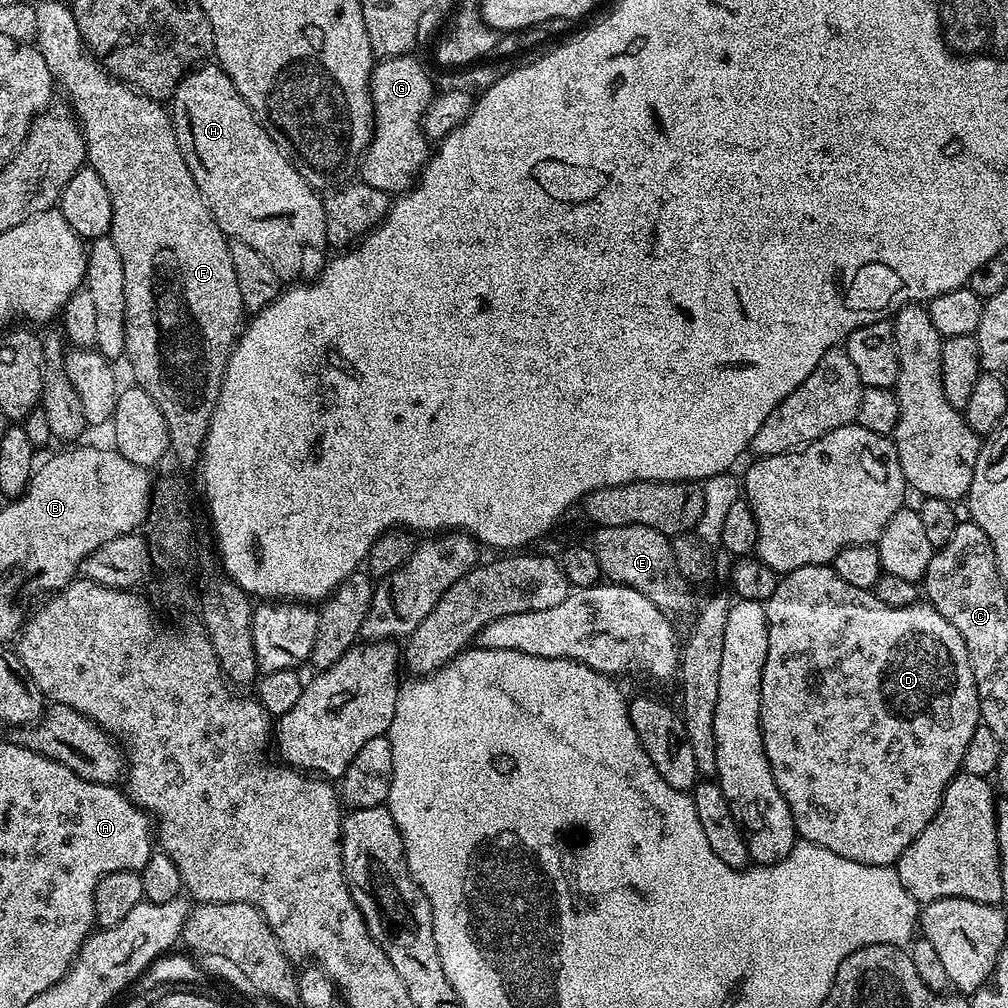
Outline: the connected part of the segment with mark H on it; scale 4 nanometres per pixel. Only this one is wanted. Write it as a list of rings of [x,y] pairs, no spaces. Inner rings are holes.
[[[201,63],[180,79],[180,85],[178,85],[170,97],[170,115],[172,117],[172,129],[176,131],[176,141],[184,155],[186,166],[198,186],[198,190],[202,194],[202,198],[206,202],[214,222],[218,222],[218,226],[224,231],[225,236],[232,240],[246,242],[246,246],[250,246],[258,254],[262,254],[262,258],[266,258],[266,262],[274,269],[277,276],[281,278],[287,277],[286,275],[292,276],[295,272],[302,271],[304,268],[304,248],[316,248],[319,244],[323,245],[325,243],[326,218],[324,217],[324,202],[321,193],[309,186],[306,178],[302,178],[302,174],[298,174],[298,170],[288,161],[288,157],[276,145],[274,138],[270,138],[268,131],[258,122],[258,118],[252,113],[250,106],[242,98],[242,94],[238,94],[234,82],[230,82],[230,78],[225,74],[219,63]]]

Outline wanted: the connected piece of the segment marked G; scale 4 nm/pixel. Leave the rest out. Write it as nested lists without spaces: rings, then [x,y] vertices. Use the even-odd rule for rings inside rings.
[[[412,54],[386,56],[372,66],[372,141],[358,161],[358,176],[363,183],[389,194],[403,194],[417,183],[430,155],[430,141],[424,135],[424,115],[434,95],[434,76],[416,58]]]

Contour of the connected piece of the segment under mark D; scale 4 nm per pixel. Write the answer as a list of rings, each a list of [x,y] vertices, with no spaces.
[[[811,564],[810,566],[802,566],[793,572],[783,573],[777,579],[774,594],[770,594],[770,598],[764,604],[764,609],[766,610],[766,622],[768,623],[768,653],[766,654],[766,666],[762,670],[760,729],[762,730],[762,742],[766,750],[766,758],[770,762],[770,770],[774,774],[774,782],[778,786],[782,798],[786,798],[786,806],[790,806],[790,814],[794,818],[797,837],[814,842],[826,850],[834,850],[834,854],[842,854],[842,858],[850,858],[854,862],[862,862],[870,866],[895,865],[896,861],[900,859],[900,855],[906,850],[906,846],[910,846],[910,842],[914,842],[914,838],[918,838],[918,834],[922,834],[922,830],[926,830],[926,826],[930,826],[934,814],[938,814],[942,794],[946,790],[948,783],[956,777],[956,773],[963,769],[966,745],[970,742],[974,730],[982,723],[978,690],[974,682],[974,670],[970,666],[970,658],[966,654],[966,642],[962,642],[962,634],[958,634],[958,630],[954,630],[954,626],[950,626],[950,622],[946,622],[946,618],[942,618],[942,614],[938,614],[938,610],[934,610],[932,604],[917,602],[910,606],[886,606],[886,602],[882,602],[876,597],[875,591],[850,586],[850,582],[838,578],[835,570],[826,564]]]

